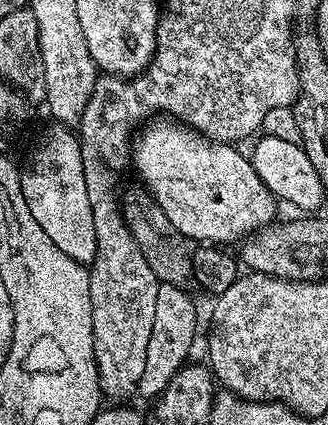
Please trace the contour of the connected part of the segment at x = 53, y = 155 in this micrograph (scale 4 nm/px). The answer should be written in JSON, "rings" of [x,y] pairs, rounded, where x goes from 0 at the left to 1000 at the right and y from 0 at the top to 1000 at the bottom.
{"rings":[[[152,296],[131,311],[116,346],[95,358],[79,393],[70,388],[61,400],[73,480],[85,480],[98,518],[134,536],[171,584],[268,626],[293,598],[293,532],[280,522],[280,480],[256,421],[247,327],[210,299]]]}

